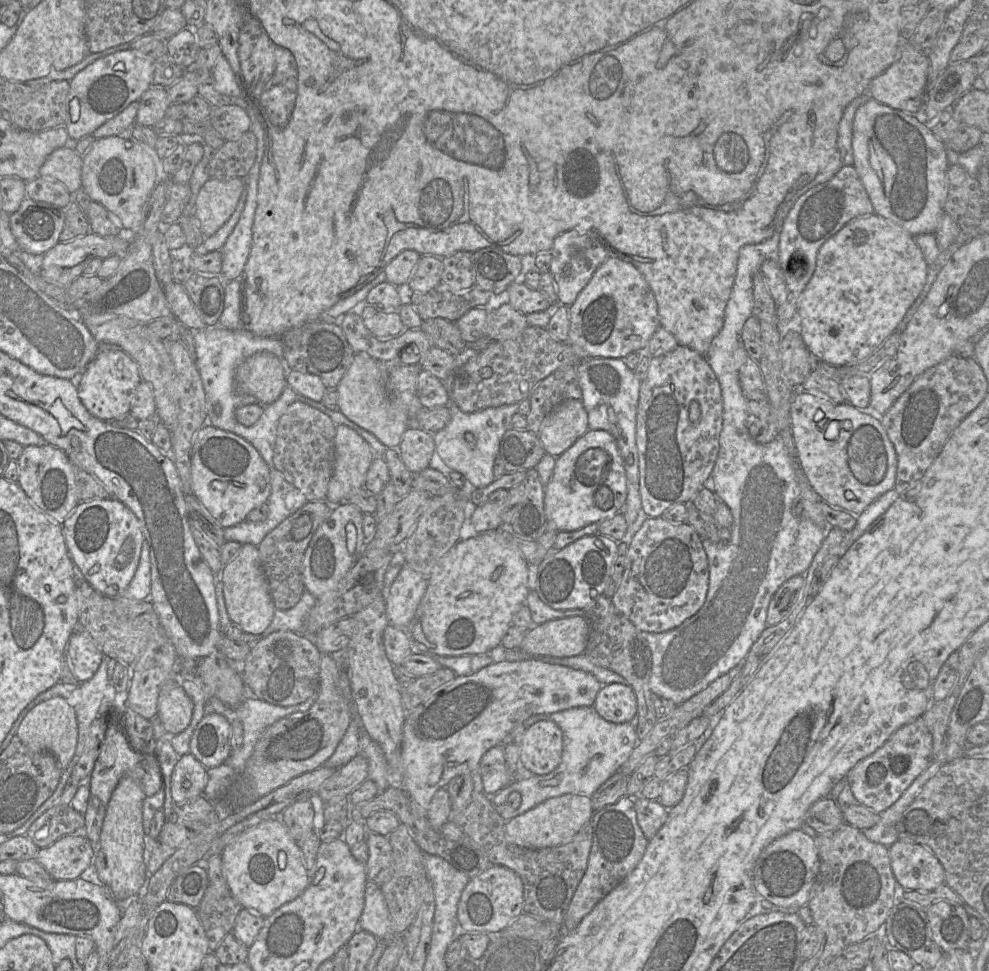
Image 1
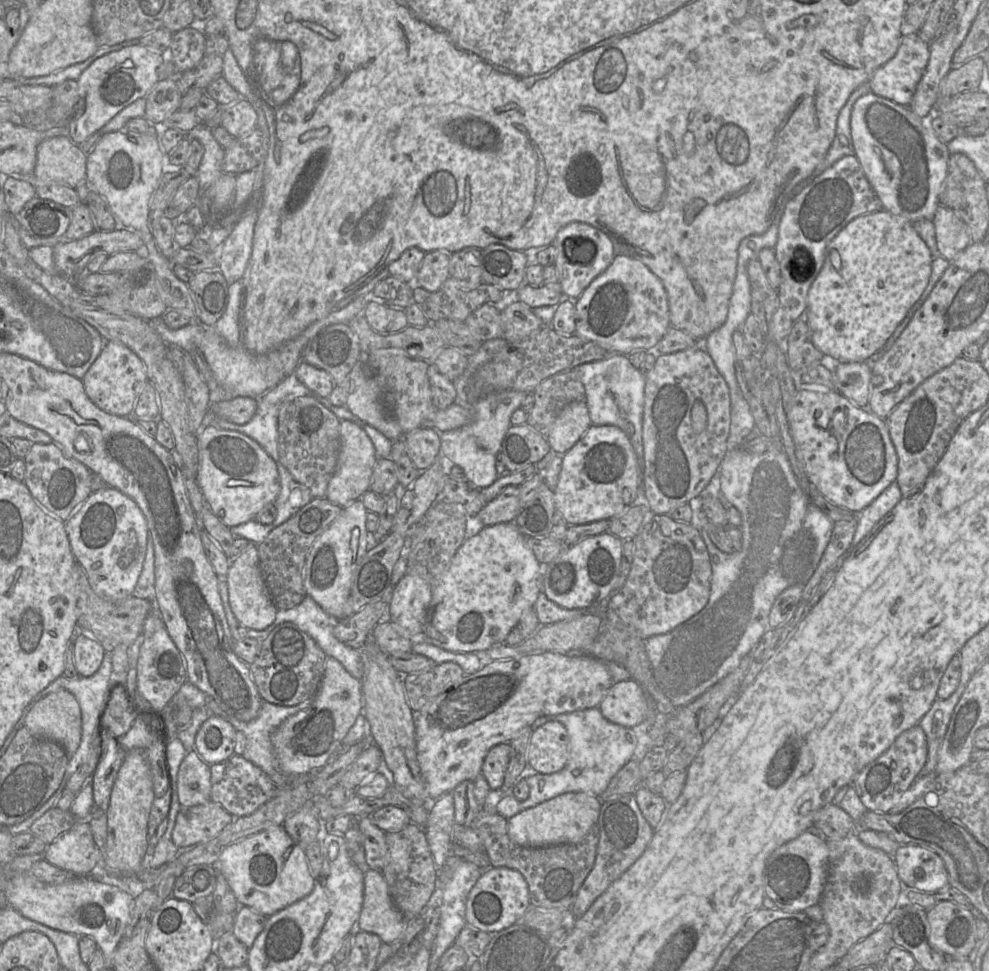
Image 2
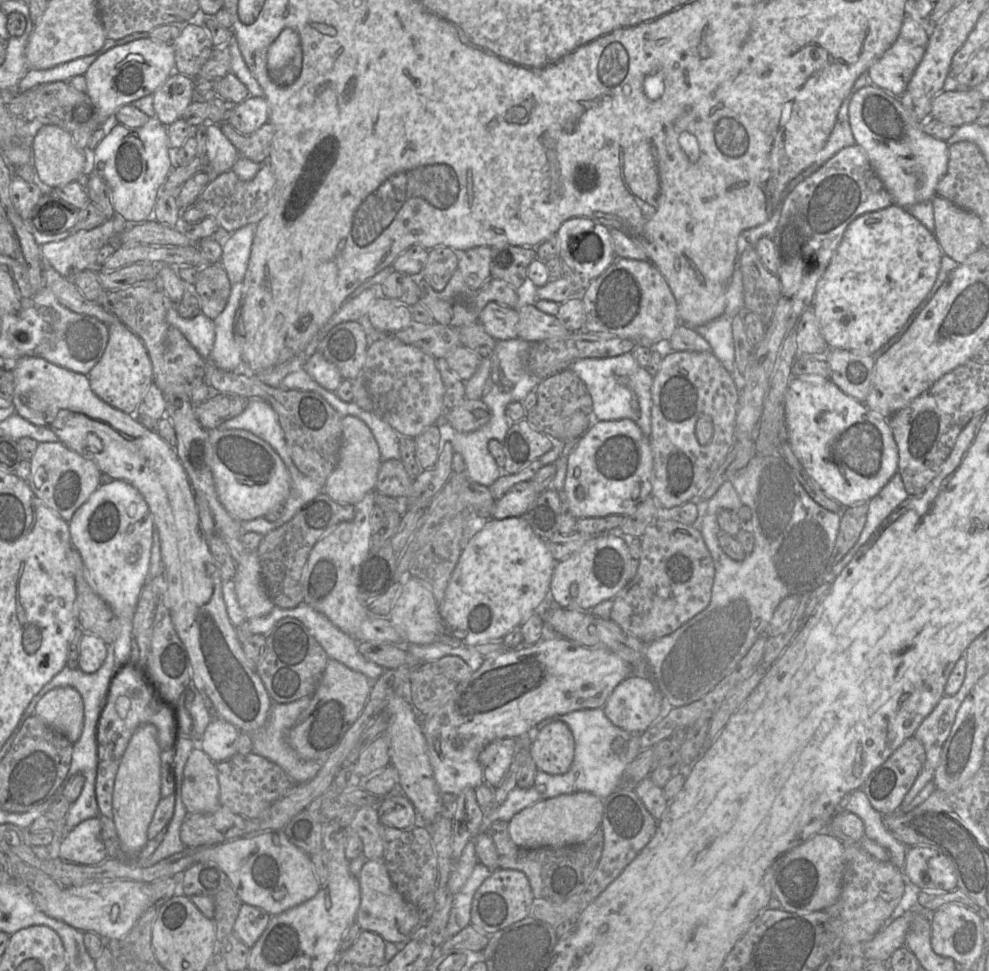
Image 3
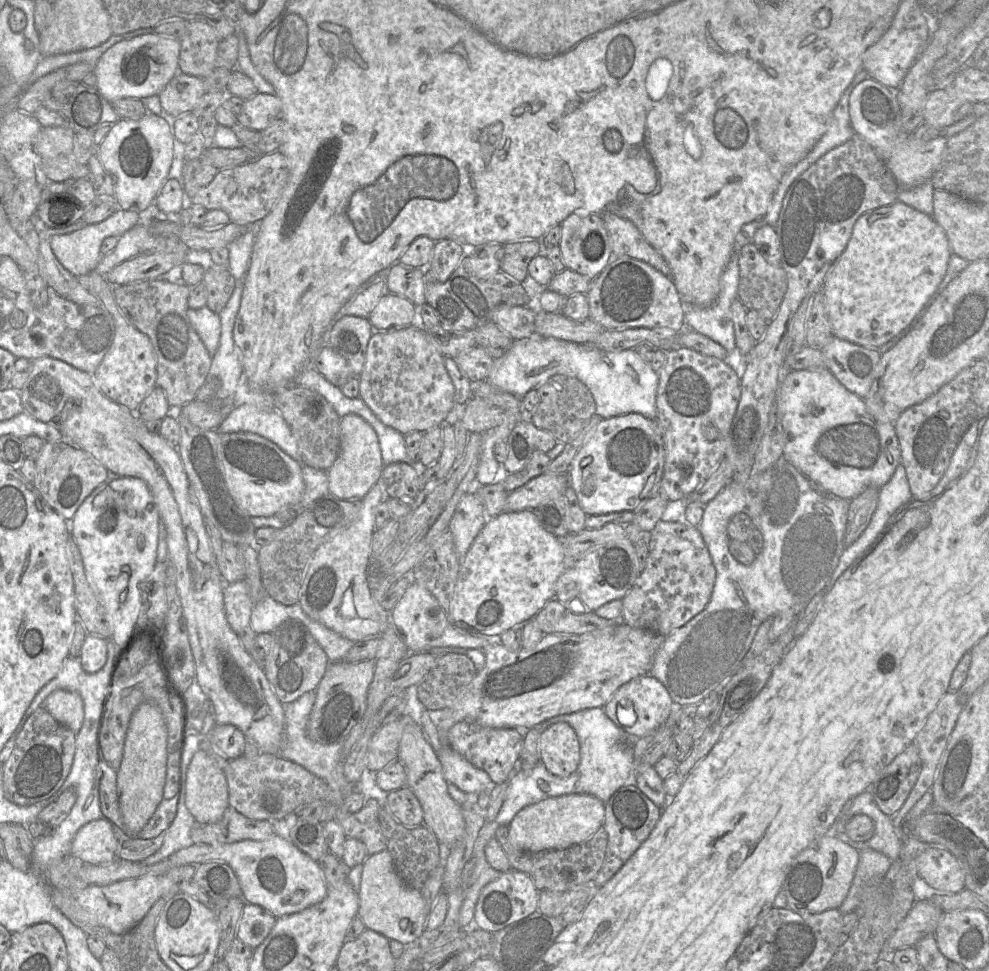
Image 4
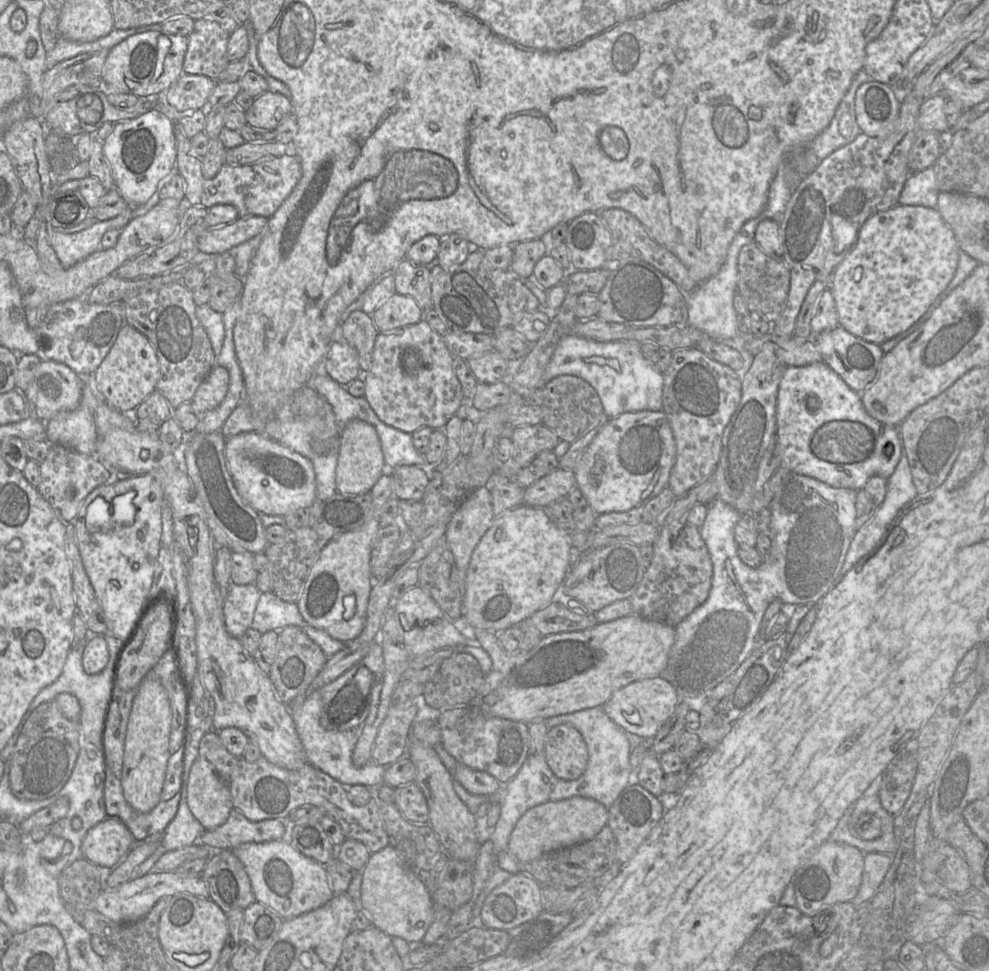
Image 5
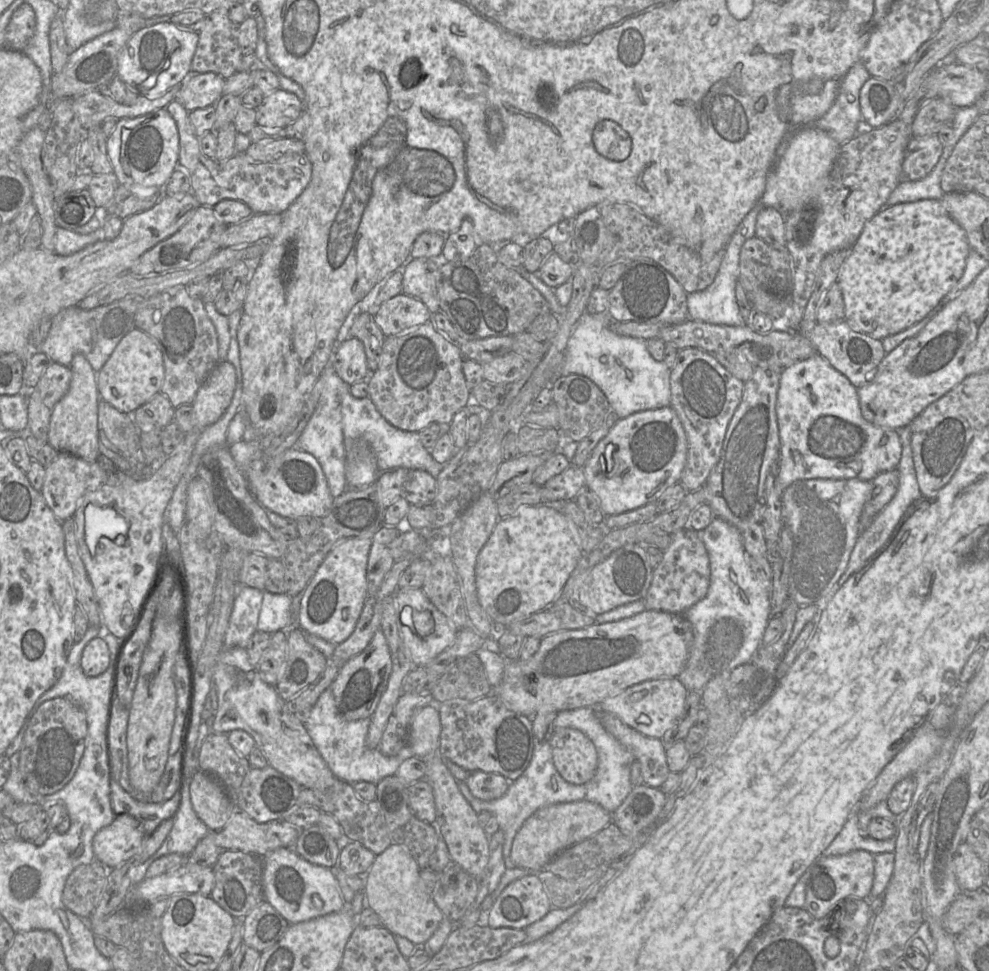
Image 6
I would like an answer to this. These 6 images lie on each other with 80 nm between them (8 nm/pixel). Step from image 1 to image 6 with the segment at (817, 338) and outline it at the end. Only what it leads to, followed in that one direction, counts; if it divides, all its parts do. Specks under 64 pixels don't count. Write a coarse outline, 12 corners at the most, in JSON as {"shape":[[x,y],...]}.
{"shape":[[941,200],[885,206],[839,269],[844,320],[878,340],[961,278]]}

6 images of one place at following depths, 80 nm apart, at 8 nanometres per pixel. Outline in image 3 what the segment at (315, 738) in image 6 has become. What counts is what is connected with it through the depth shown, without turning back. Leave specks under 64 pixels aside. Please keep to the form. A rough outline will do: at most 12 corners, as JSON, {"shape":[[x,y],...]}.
{"shape":[[312,696],[271,704],[250,733],[252,753],[280,766],[294,784],[316,776],[325,760],[306,760],[288,734]]}

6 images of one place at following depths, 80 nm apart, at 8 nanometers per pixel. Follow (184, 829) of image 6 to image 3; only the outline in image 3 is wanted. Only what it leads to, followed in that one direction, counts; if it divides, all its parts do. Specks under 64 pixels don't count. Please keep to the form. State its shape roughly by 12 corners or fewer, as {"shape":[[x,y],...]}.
{"shape":[[175,789],[174,814],[147,867],[184,850],[180,828],[188,811]]}

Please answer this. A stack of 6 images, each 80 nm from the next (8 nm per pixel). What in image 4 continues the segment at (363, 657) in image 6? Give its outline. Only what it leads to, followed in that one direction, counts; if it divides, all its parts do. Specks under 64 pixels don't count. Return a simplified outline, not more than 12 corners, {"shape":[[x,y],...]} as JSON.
{"shape":[[375,660],[329,661],[306,726],[345,740],[367,709]]}

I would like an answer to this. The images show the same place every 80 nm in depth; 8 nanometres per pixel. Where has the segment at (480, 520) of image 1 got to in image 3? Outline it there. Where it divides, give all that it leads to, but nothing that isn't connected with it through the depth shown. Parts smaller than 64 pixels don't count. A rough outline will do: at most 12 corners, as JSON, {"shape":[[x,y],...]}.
{"shape":[[517,483],[495,502],[492,518],[520,517],[538,495]]}

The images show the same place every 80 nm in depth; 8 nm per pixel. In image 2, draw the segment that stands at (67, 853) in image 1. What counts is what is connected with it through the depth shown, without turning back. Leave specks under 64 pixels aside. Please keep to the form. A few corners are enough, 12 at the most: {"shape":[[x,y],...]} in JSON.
{"shape":[[83,820],[47,845],[43,858],[76,876],[103,855]]}

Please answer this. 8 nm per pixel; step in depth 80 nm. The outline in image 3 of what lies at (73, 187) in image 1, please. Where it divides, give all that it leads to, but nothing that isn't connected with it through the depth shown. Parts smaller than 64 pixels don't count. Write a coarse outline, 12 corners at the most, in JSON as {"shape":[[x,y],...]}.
{"shape":[[43,125],[32,142],[43,186],[78,179],[86,158],[71,133]]}

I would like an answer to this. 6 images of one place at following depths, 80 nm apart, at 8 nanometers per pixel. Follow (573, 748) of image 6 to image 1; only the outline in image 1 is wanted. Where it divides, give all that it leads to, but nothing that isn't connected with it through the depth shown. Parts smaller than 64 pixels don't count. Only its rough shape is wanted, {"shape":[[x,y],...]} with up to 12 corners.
{"shape":[[552,720],[526,729],[520,762],[537,775],[561,762],[563,732]]}

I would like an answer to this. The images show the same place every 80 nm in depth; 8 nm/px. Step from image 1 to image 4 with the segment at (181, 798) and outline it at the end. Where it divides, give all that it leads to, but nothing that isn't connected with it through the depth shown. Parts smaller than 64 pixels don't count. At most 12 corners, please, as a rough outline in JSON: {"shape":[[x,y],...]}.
{"shape":[[200,749],[187,769],[185,804],[199,824],[229,806],[223,769]]}

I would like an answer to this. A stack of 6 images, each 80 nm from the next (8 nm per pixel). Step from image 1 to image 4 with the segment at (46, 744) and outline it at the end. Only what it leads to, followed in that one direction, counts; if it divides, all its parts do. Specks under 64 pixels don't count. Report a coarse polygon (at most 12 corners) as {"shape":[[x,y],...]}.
{"shape":[[57,689],[43,702],[78,733],[84,719],[79,693]]}

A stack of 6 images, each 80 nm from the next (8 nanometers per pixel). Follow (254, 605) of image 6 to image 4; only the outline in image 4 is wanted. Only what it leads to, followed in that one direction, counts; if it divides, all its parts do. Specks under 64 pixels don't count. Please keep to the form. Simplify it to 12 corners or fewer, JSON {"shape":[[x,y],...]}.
{"shape":[[245,579],[224,583],[227,621],[250,626],[255,602]]}

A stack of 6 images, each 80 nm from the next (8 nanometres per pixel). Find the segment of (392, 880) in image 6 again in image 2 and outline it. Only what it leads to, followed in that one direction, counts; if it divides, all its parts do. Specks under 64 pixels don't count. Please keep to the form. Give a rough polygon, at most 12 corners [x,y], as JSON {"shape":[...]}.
{"shape":[[364,871],[356,930],[392,944],[408,920],[382,871]]}

